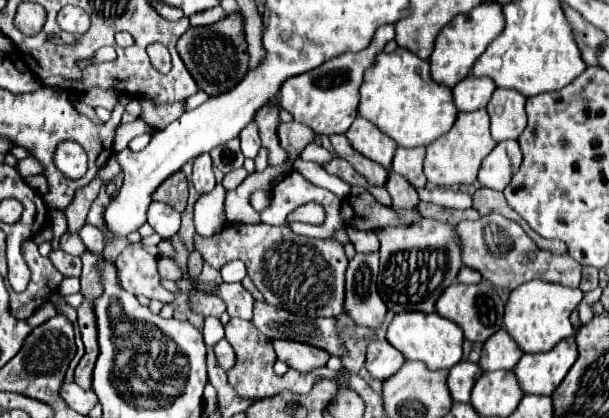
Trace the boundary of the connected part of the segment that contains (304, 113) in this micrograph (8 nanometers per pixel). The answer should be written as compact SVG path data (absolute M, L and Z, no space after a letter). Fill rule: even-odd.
M382 25L374 33L370 45L358 53L344 53L332 57L322 63L318 69L310 73L300 73L298 77L288 77L280 89L280 105L288 113L292 113L294 121L308 125L316 135L334 135L346 133L352 121L358 117L358 101L360 101L360 85L366 69L370 69L376 61L376 55L384 49L384 45L394 37L394 25Z

